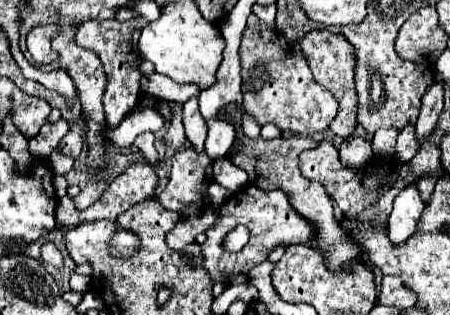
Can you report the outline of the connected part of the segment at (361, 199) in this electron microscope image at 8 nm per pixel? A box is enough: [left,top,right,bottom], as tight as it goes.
[299,140,377,216]

